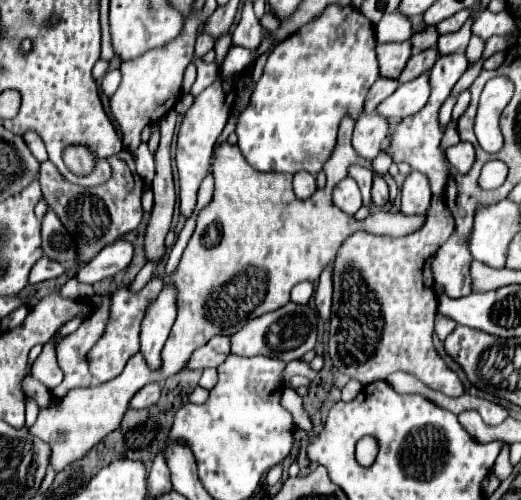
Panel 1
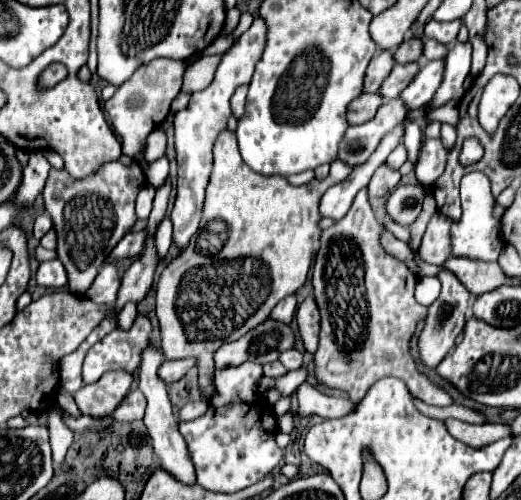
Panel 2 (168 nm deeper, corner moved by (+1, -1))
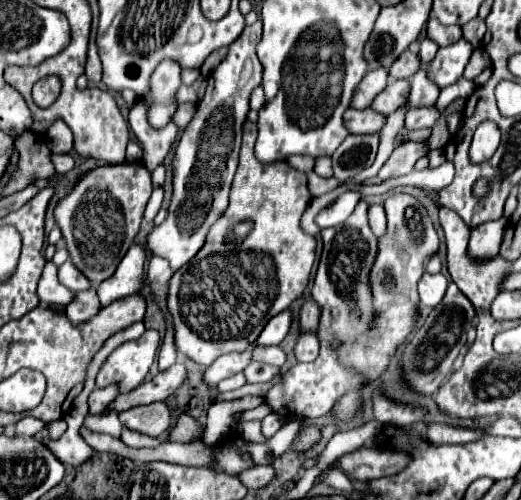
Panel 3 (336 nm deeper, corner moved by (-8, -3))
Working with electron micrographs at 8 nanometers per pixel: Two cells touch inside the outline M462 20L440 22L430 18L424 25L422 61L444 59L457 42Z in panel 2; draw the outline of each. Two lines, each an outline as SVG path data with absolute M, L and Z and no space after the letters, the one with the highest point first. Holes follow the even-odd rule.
M430 18L424 25L424 38L435 39L439 43L443 43L448 48L453 48L457 42L458 33L462 26L462 20L455 19L454 21L440 22Z
M422 38L423 56L422 61L433 61L444 59L449 50L448 46L435 41L435 39Z

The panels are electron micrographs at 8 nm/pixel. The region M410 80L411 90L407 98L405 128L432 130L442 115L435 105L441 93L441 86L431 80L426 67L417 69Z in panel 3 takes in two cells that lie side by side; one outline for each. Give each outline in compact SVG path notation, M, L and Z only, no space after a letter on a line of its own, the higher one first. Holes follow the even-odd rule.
M426 67L416 70L411 77L411 90L407 98L406 110L416 106L435 105L441 93L441 86L432 81Z
M436 105L416 106L407 110L405 117L405 128L411 130L424 130L435 128L441 118L442 113Z

